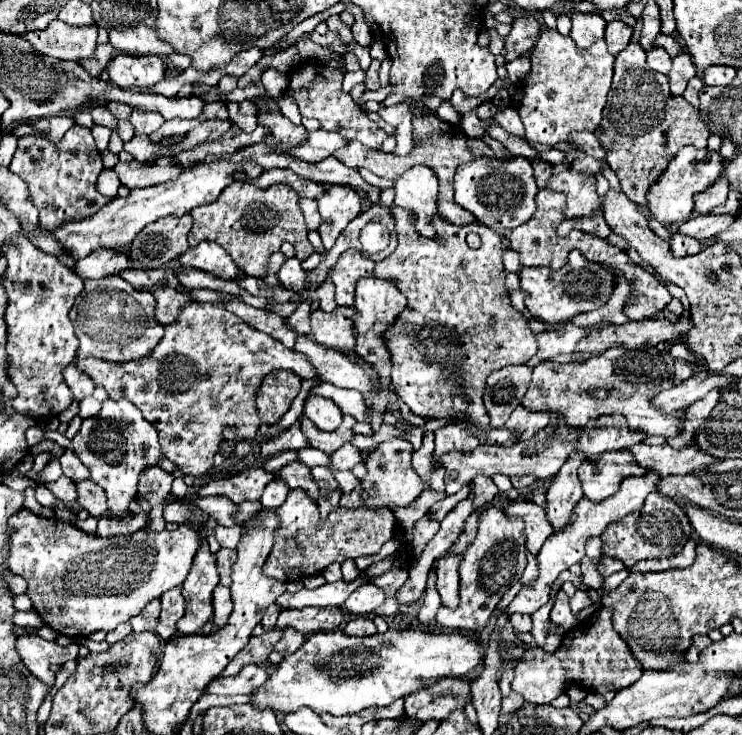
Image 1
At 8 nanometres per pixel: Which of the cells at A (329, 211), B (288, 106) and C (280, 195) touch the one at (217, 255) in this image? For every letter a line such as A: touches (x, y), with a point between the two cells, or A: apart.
A: apart
B: apart
C: touches (224, 249)

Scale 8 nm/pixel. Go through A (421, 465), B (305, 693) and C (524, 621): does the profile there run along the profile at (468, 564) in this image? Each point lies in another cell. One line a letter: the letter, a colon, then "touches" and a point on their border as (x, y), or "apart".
A: apart
B: touches (448, 631)
C: apart

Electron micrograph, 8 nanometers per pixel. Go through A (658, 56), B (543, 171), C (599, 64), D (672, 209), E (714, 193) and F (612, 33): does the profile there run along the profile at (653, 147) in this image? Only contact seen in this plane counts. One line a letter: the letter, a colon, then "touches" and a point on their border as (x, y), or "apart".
A: touches (651, 69)
B: apart
C: touches (606, 94)
D: touches (667, 166)
E: apart
F: touches (628, 44)

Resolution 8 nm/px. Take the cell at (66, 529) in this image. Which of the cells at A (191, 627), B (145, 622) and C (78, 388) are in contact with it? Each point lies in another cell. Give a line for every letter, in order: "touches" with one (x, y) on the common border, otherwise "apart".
A: touches (192, 560)
B: touches (143, 608)
C: apart

